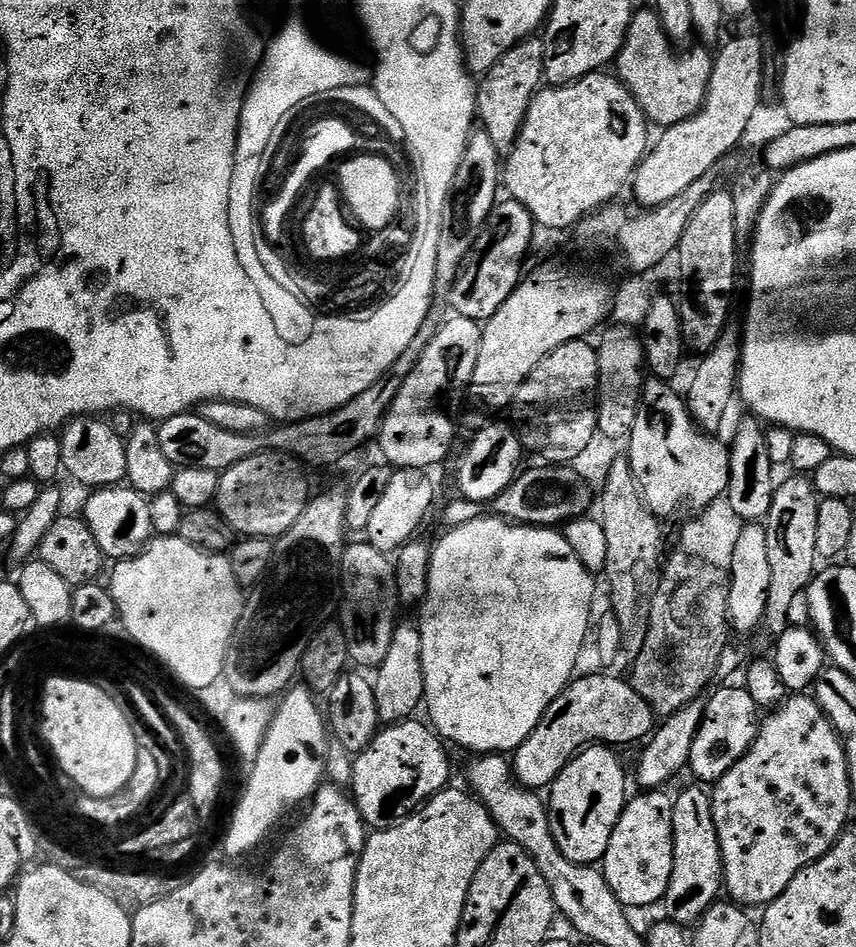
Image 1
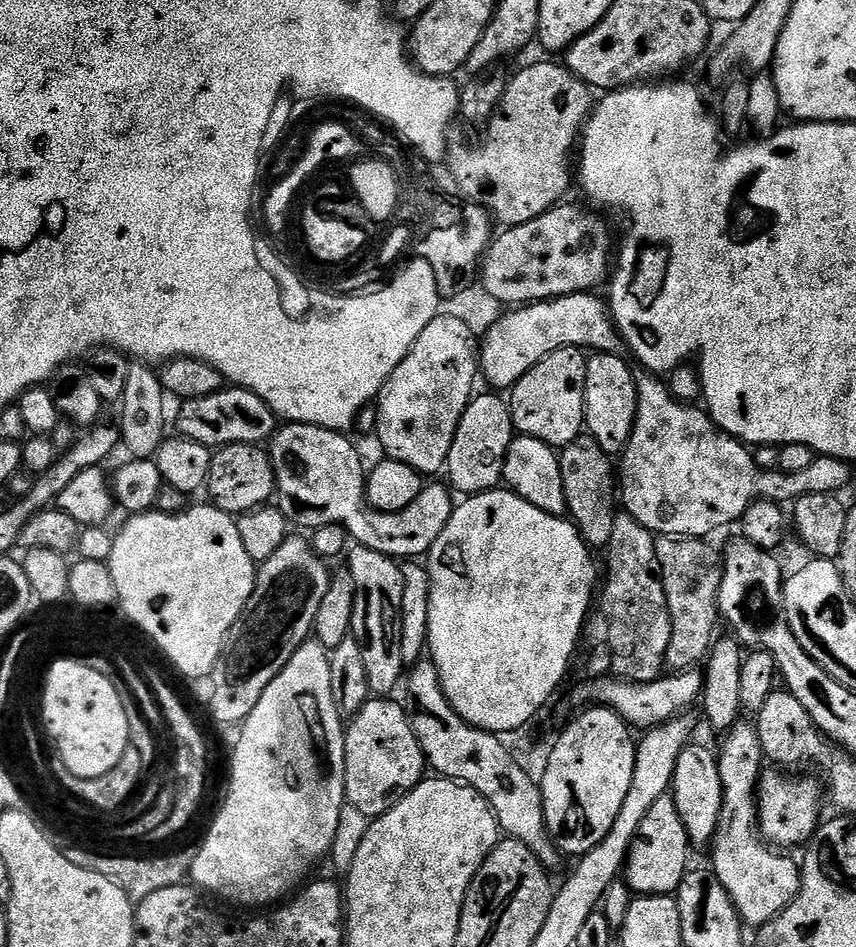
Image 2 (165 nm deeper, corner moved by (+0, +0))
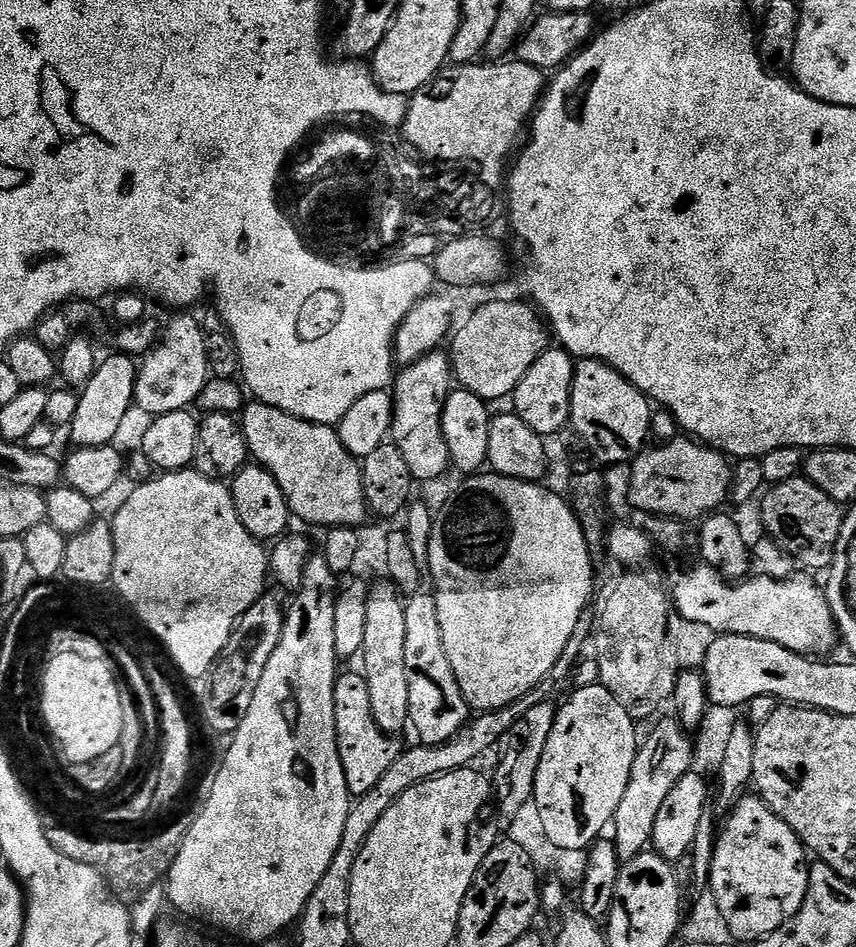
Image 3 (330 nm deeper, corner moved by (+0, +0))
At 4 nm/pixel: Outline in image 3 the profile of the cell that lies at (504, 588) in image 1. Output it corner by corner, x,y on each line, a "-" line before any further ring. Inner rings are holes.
476,474
464,484
464,489
457,494
452,500
452,505
449,508
444,508
435,517
436,525
432,531
432,537
430,538
430,550
429,550
429,562
430,570
432,571
432,583
435,585
435,595
437,598
438,606
438,621
442,632
442,642
446,646
446,654
450,658
450,666
454,666
454,678
458,678
458,686
462,690
462,694
466,698
469,709
475,710
477,713
481,712
496,712
500,708
505,708
510,706
514,702
518,702
524,695
528,692
533,691
543,680
549,679
551,671
554,670
555,664
560,658
562,658
563,652
567,648
567,644
572,641
572,635
574,630
578,626
578,622
585,619
586,612
584,612
584,607
588,604
588,599
592,596
592,569
594,569
594,563
591,558
591,554
588,552
586,538
583,537
583,528
580,525
579,518
576,515
573,505
569,503
567,499
558,494
554,494
550,491
548,487
545,487
543,483
528,483
524,480
511,480
509,476
498,476
495,474

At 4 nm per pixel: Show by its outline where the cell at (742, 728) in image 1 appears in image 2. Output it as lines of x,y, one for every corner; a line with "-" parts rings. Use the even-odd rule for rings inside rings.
738,722
723,733
724,740
718,747
716,757
718,772
721,774
724,801
716,835
712,837
712,863
718,882
725,887
726,894
733,902
741,921
752,930
759,930
770,923
775,916
798,894
800,889
801,865
791,860
791,855
769,846
758,831
758,809
756,789
766,768
766,757
762,742
758,738
755,723

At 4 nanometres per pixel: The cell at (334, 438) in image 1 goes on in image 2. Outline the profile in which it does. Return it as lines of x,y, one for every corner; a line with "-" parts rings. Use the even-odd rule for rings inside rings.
223,386
216,393
185,400
180,406
180,413
176,416
179,435
186,440
202,442
202,446
213,450
231,444
267,445
278,427
276,413
262,402
262,398
245,388

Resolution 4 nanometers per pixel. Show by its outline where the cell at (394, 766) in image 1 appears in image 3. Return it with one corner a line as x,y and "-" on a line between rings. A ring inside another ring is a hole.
341,671
336,677
334,686
334,722
338,738
338,754
342,758
342,770
346,774
346,786
353,797
366,794
378,786
378,778
390,770
394,760
400,756
402,744
384,732
374,722
370,714
370,690
359,671

